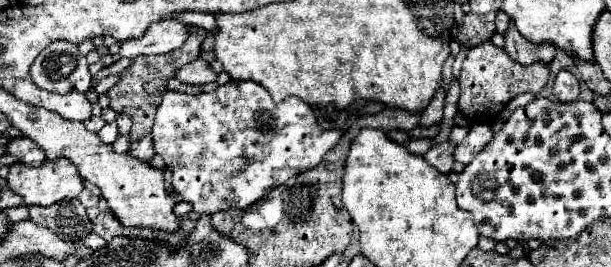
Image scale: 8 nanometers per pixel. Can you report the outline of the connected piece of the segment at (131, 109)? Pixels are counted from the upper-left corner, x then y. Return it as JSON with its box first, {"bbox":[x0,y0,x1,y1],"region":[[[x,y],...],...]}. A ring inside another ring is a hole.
{"bbox":[107,27,205,131],"region":[[[195,27],[195,31],[191,31],[191,39],[187,39],[187,43],[181,47],[181,51],[171,51],[167,55],[141,55],[139,59],[133,59],[131,67],[127,67],[121,73],[121,81],[107,93],[110,99],[110,107],[117,113],[129,115],[135,121],[143,121],[145,119],[145,131],[151,131],[153,121],[155,121],[155,111],[163,99],[163,93],[167,91],[167,81],[175,77],[175,73],[195,61],[201,53],[201,43],[205,39],[205,31]]]}

